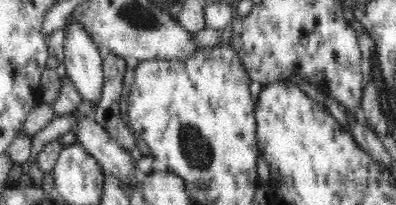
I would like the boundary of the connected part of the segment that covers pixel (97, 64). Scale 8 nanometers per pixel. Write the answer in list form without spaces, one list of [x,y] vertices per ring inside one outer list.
[[[78,21],[67,24],[63,42],[63,63],[68,77],[80,91],[82,100],[92,100],[97,107],[105,81],[103,56],[92,35]]]

